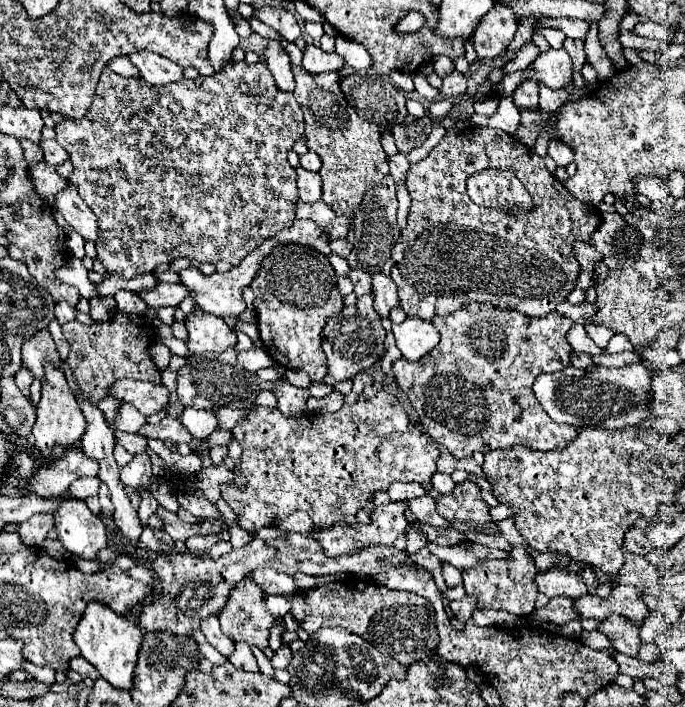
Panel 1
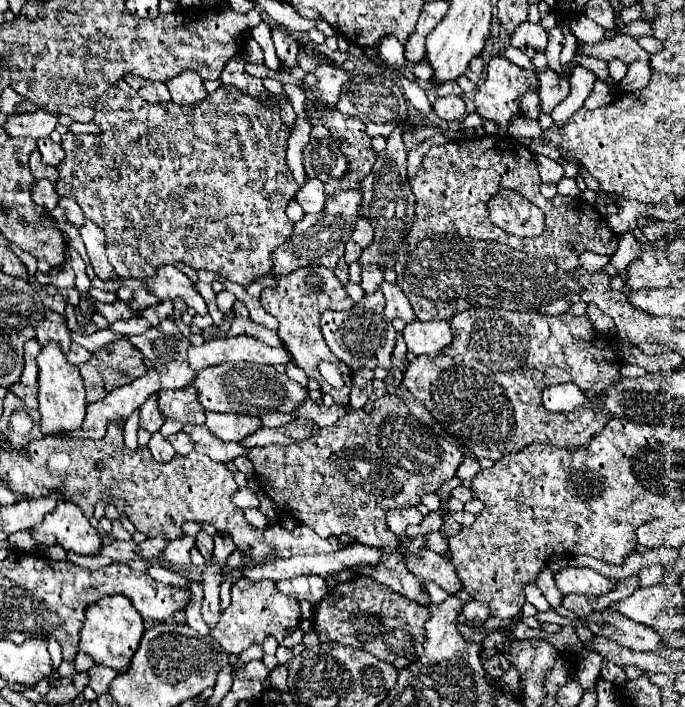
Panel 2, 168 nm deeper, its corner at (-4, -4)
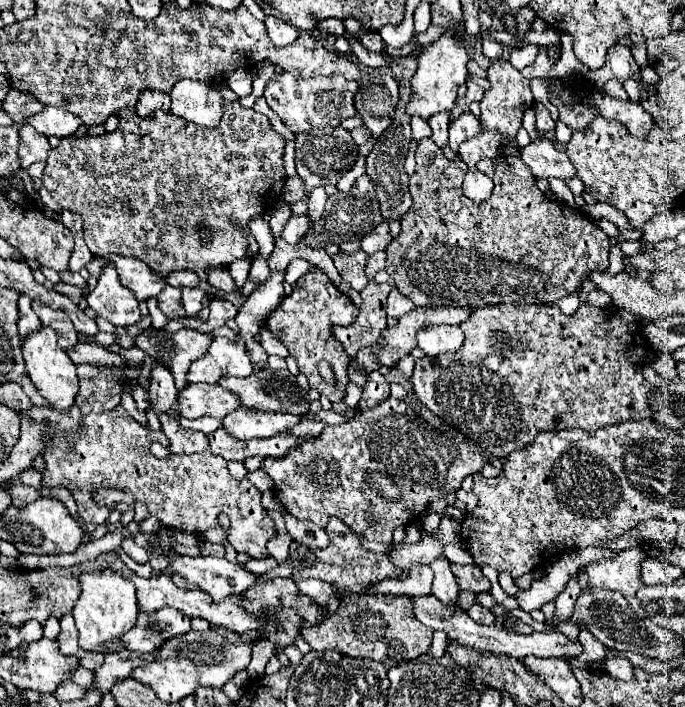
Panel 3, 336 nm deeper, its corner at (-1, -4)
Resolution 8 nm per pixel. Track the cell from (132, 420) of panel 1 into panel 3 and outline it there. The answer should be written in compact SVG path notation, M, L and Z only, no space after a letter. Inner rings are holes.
M160 361L152 363L152 381L150 381L148 395L150 395L152 409L156 413L168 411L178 397L178 389L174 385L174 377L170 375L170 367L166 367Z

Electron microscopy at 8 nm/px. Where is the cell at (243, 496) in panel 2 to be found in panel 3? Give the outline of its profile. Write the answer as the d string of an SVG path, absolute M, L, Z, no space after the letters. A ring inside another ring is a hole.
M267 511L268 516L274 522L276 535L268 542L268 551L278 563L283 563L289 554L289 547L292 542L292 538L287 533L283 518L280 512Z

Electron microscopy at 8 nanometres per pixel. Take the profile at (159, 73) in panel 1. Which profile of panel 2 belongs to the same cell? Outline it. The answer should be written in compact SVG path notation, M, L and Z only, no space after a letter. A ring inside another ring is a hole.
M185 71L169 79L167 89L171 93L173 103L177 105L197 105L207 97L207 91L203 89L203 79L193 71Z

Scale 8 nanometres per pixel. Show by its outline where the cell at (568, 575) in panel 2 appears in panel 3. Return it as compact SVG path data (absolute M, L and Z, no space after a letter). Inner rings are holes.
M642 547L624 549L620 555L590 563L580 575L580 587L604 587L610 591L620 591L624 597L634 595L642 587L640 563L646 559Z

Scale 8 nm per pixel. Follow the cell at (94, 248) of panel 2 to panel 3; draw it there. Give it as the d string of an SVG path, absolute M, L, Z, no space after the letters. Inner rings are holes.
M108 265L102 271L96 289L86 295L86 301L88 307L92 307L100 317L116 327L128 327L142 317L138 309L138 299L132 291L120 285L114 265Z

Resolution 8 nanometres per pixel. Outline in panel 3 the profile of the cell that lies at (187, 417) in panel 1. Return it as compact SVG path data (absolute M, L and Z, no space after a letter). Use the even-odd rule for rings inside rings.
M240 407L226 415L224 419L226 431L234 435L236 439L266 439L280 435L294 425L300 423L300 417L294 415L284 415L284 413L266 413L266 411L254 411L248 407Z

